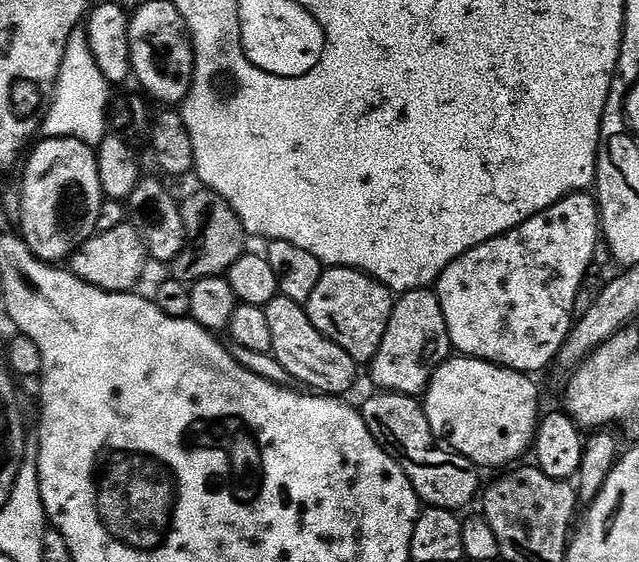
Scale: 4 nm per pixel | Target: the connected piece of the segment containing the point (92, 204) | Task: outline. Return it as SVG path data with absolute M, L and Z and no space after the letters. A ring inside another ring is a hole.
M55 136L52 138L42 139L42 144L34 150L33 153L28 156L24 161L25 164L25 177L19 181L19 187L21 189L22 198L22 218L19 231L21 237L27 242L27 246L31 250L31 254L35 254L40 260L46 262L65 262L69 257L73 255L75 249L79 246L83 246L83 242L87 242L96 233L96 222L99 219L100 208L103 203L103 193L101 190L101 183L99 182L99 166L97 165L97 153L94 145L84 144L82 140L72 140L70 136Z

